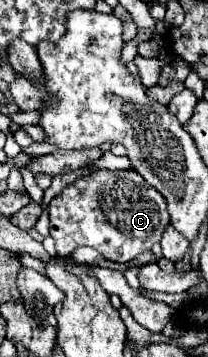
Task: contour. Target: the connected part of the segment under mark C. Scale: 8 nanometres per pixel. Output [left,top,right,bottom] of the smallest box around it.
[49,169,169,263]

